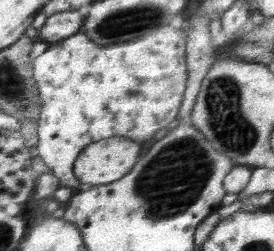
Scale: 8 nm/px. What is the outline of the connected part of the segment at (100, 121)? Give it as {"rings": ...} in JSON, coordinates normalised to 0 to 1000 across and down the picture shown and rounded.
{"rings":[[[584,104],[489,159],[416,179],[350,179],[307,127],[175,179],[168,203],[131,231],[124,323],[142,343],[146,438],[139,622],[219,717],[219,745],[266,761],[299,737],[270,689],[274,645],[321,578],[347,562],[431,542],[482,562],[540,562],[562,530],[653,458],[682,339],[679,231],[682,127],[672,108]]]}

